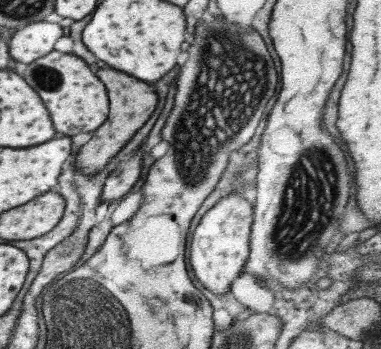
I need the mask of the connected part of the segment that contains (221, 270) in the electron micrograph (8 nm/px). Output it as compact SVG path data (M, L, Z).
M233 192L202 215L190 242L190 268L196 280L214 294L226 294L233 280L241 276L250 252L250 233L254 211L242 194Z

